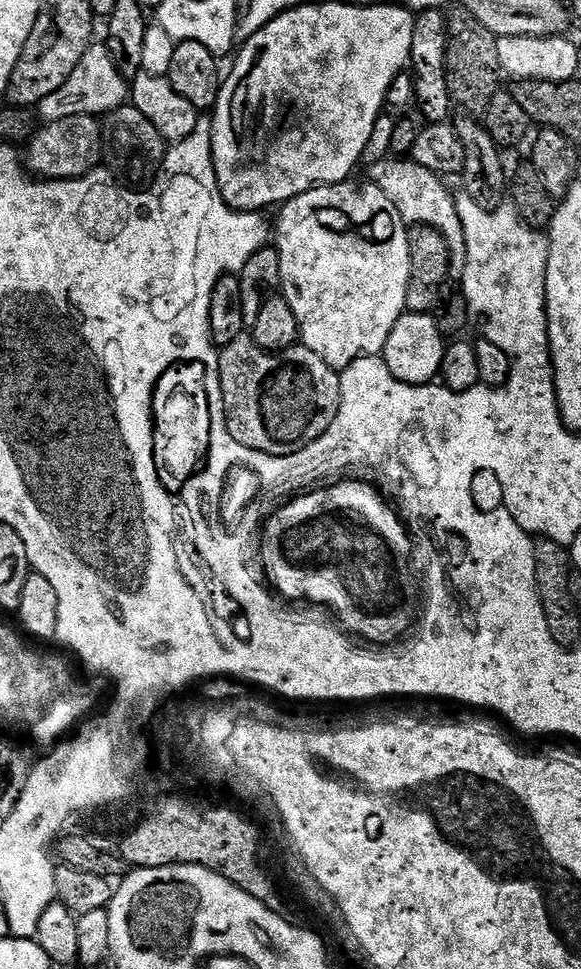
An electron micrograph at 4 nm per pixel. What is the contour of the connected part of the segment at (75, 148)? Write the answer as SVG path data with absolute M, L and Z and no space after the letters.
M88 115L49 121L27 143L26 149L24 160L34 176L47 180L73 180L99 165L104 150L103 125L97 117Z

